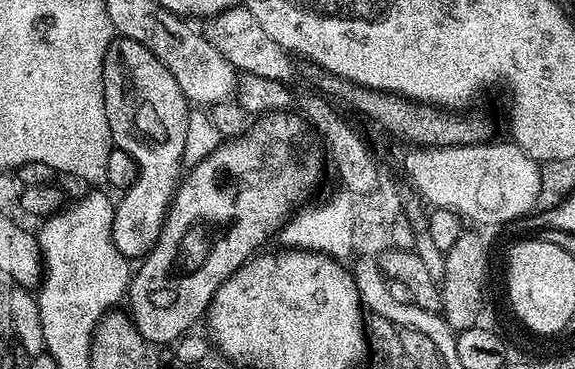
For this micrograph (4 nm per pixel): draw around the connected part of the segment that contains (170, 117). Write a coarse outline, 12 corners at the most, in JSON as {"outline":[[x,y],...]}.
{"outline":[[127,37],[102,64],[113,148],[138,164],[112,239],[141,259],[160,239],[191,106]]}

